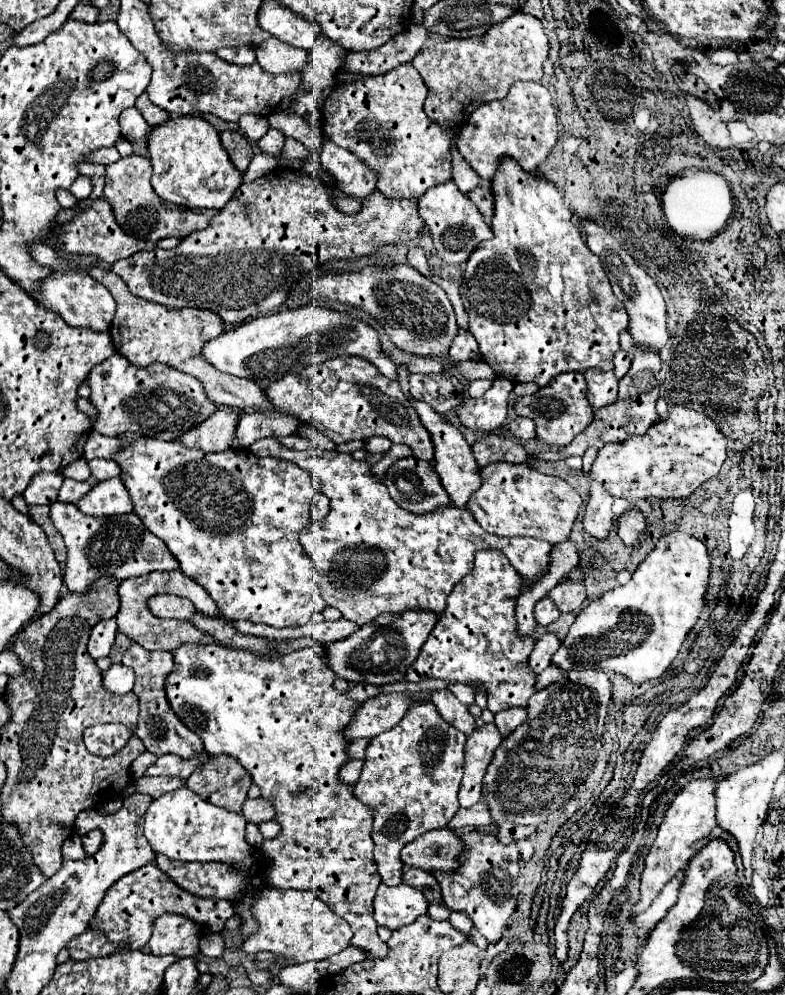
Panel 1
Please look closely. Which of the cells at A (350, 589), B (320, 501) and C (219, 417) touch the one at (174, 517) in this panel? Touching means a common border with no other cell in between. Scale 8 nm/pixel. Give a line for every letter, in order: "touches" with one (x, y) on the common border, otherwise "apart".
A: touches (313, 563)
B: touches (309, 506)
C: touches (200, 450)

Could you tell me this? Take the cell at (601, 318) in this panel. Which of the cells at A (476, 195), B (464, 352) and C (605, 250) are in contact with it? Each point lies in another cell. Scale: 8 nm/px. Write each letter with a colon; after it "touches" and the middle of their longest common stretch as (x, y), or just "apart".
A: touches (492, 202)
B: touches (476, 341)
C: touches (607, 276)

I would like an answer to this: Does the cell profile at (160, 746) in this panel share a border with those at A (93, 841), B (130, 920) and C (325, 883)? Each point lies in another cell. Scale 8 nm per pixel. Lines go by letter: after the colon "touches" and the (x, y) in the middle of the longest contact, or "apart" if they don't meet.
A: apart
B: apart
C: touches (174, 712)

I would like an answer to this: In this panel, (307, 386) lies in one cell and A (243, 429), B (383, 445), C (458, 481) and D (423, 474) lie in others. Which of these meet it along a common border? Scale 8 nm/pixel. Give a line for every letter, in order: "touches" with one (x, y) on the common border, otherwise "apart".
A: touches (287, 414)
B: touches (380, 436)
C: touches (425, 428)
D: touches (422, 459)

